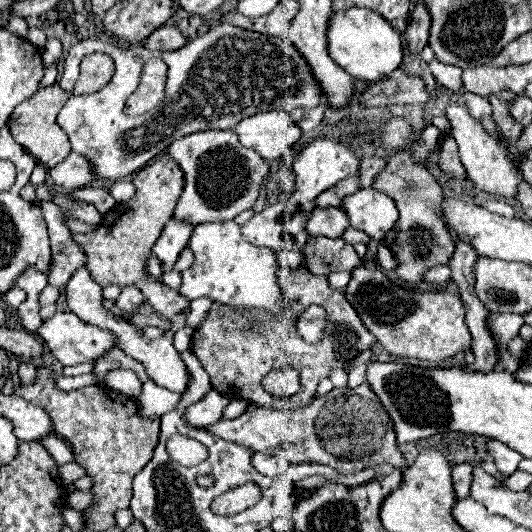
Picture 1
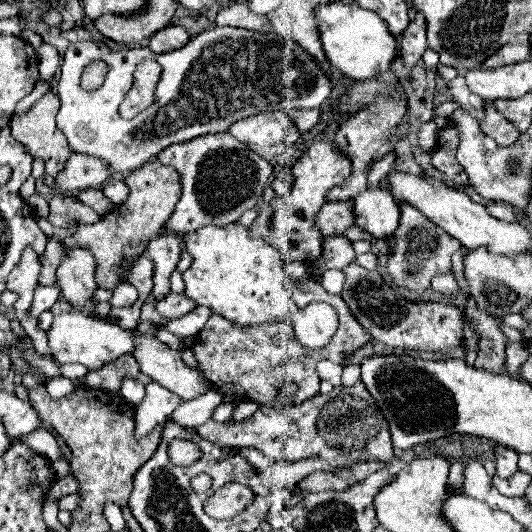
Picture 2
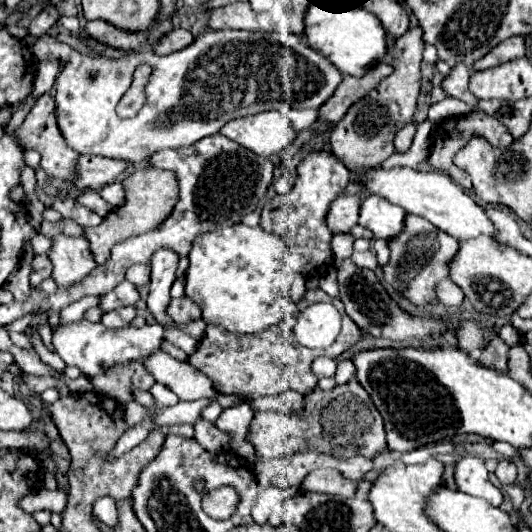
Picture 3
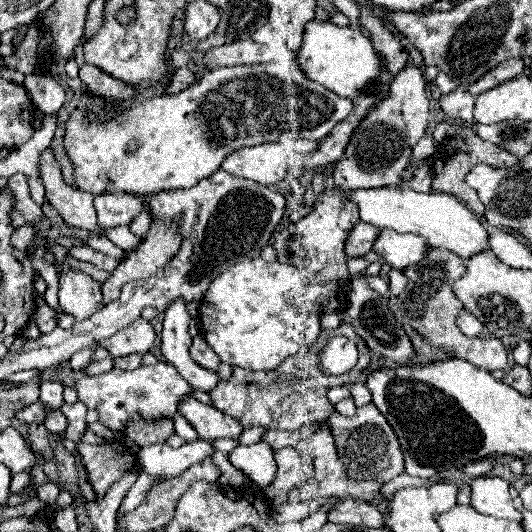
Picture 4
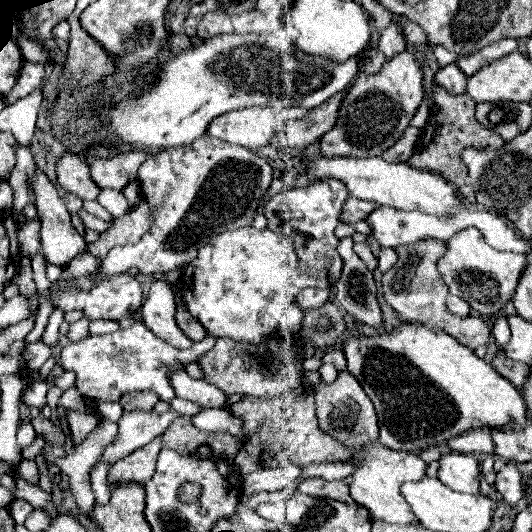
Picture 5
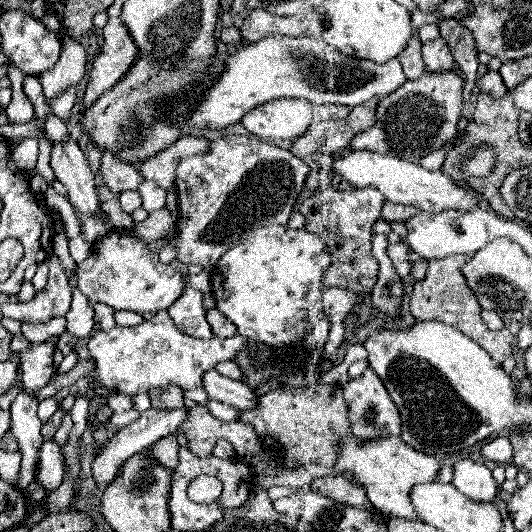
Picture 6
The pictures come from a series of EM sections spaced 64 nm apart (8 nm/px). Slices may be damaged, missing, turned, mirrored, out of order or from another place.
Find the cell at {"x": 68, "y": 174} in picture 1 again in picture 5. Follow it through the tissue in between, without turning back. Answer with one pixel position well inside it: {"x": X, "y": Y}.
{"x": 116, "y": 174}

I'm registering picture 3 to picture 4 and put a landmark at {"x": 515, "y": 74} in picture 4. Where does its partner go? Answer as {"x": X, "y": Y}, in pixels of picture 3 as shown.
{"x": 512, "y": 54}

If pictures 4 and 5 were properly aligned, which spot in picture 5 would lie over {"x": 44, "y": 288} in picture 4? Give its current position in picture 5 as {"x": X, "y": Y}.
{"x": 31, "y": 244}

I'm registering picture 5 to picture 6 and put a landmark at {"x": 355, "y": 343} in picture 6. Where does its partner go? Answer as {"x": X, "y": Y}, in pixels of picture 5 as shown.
{"x": 327, "y": 342}

